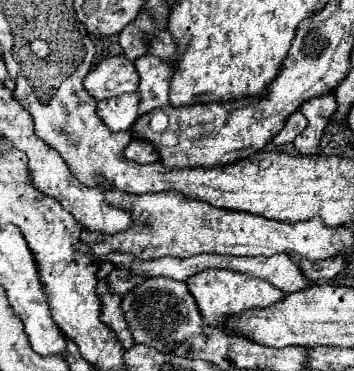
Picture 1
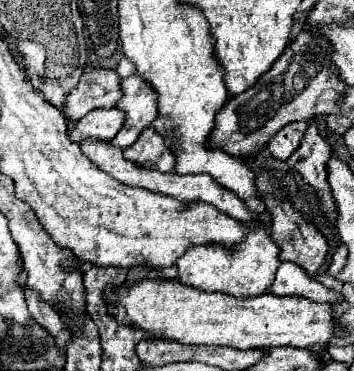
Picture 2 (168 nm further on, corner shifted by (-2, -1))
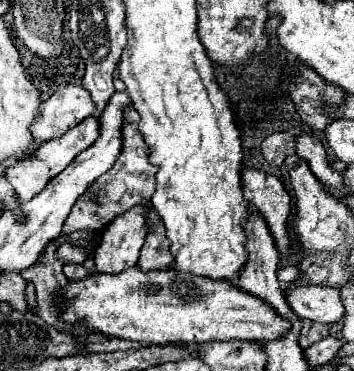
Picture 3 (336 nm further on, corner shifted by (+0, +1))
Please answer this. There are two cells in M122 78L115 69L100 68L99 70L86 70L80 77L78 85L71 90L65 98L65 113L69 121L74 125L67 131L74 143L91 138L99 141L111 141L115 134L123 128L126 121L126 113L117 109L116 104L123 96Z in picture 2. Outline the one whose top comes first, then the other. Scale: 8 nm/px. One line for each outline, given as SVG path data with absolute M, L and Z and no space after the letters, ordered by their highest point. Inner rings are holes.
M115 69L86 70L78 85L65 98L69 121L77 122L95 109L110 109L123 96L122 78Z
M117 106L95 109L74 122L73 127L67 131L67 137L74 143L85 141L85 138L111 141L122 130L125 121L126 113L117 109Z

